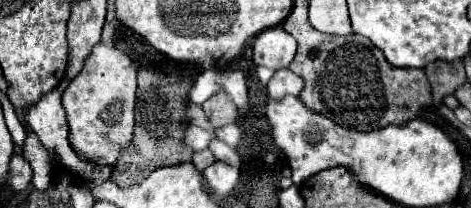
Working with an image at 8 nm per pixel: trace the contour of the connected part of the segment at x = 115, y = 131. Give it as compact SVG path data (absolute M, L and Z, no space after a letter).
M97 44L85 58L83 70L69 82L63 92L63 108L69 120L69 142L75 150L89 156L91 162L113 166L121 148L131 142L133 134L133 104L135 104L135 72L133 60L115 46Z

